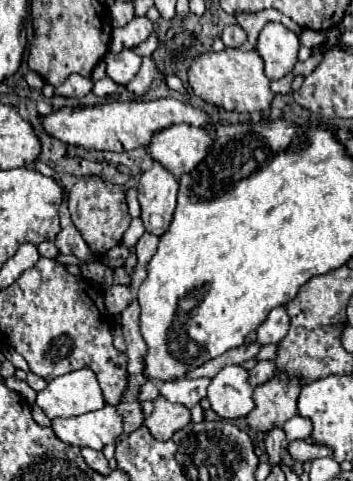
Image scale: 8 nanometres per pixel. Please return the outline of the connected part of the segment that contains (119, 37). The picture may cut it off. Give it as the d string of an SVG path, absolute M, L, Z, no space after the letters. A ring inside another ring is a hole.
M143 16L143 18L133 18L127 26L115 28L111 36L111 46L109 52L121 52L127 48L135 48L141 42L145 42L153 32L153 24Z

